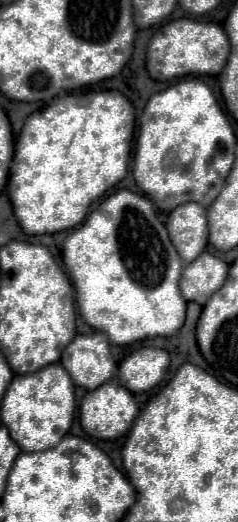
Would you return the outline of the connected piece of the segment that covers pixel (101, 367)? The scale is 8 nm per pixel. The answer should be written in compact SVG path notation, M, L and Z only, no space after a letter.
M102 332L76 336L62 352L60 364L70 372L76 386L94 390L116 376L116 362L108 336Z

